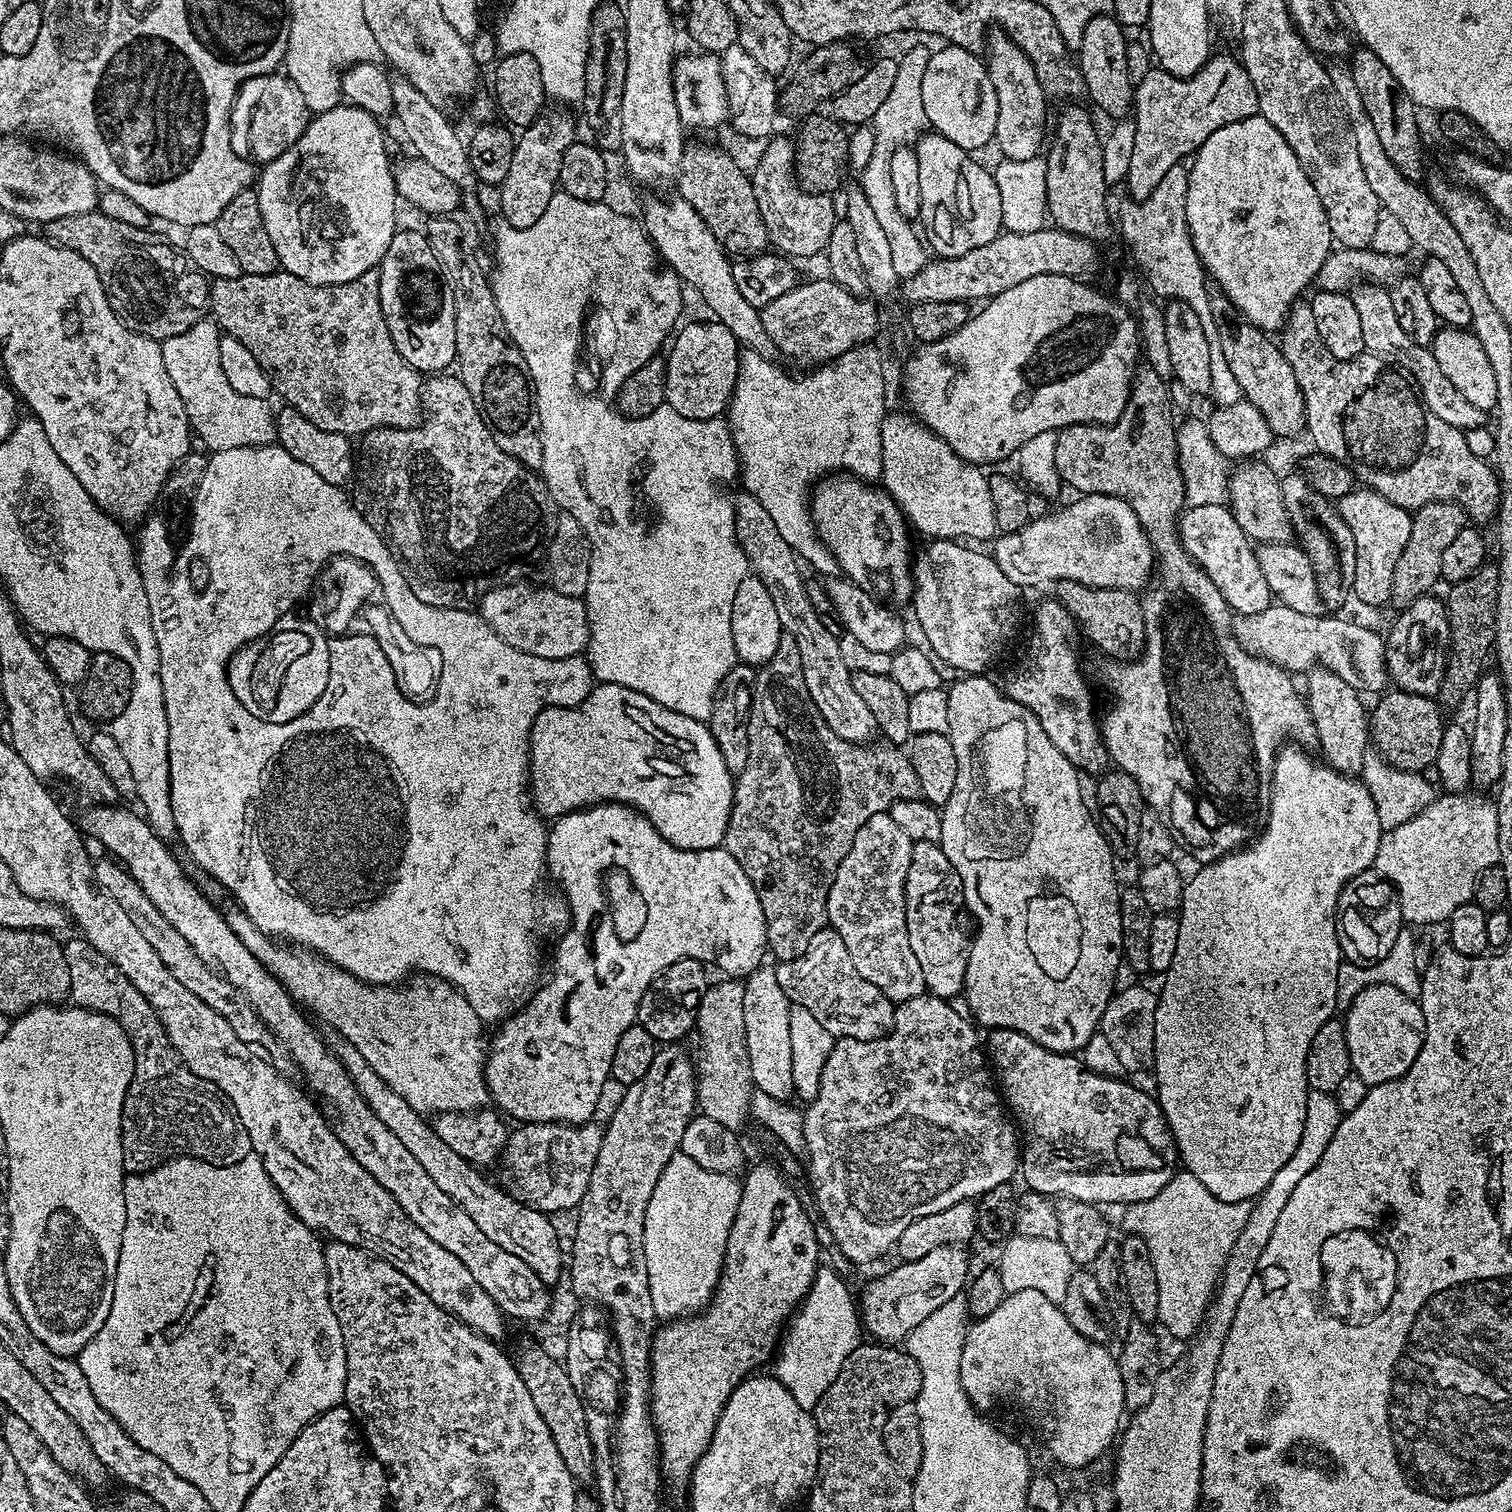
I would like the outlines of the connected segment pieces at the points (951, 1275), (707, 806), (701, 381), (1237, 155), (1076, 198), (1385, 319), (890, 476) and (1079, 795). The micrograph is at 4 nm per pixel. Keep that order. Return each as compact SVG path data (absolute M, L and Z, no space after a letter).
M947 1244L930 1250L930 1254L917 1260L897 1263L893 1272L872 1280L858 1296L858 1311L863 1331L876 1342L907 1341L910 1330L918 1326L938 1306L950 1302L950 1298L961 1295L970 1279L968 1256L963 1247Z
M597 683L592 693L580 703L578 708L543 708L536 716L532 733L528 735L528 767L530 769L530 795L532 803L541 817L559 818L577 812L579 808L590 808L594 804L626 804L635 812L640 812L670 842L686 850L706 850L719 848L724 843L726 826L732 809L732 789L734 774L722 759L722 750L714 742L714 734L708 729L707 723L694 718L686 718L686 714L678 714L658 702L654 698L646 698L646 694L638 694L638 690L630 690L626 686Z
M709 320L690 322L684 326L682 324L671 344L668 348L670 354L666 356L665 361L665 405L691 420L712 420L721 417L727 411L736 385L740 353L737 340L726 326Z
M1257 114L1242 122L1230 122L1230 126L1222 126L1222 130L1214 130L1214 134L1210 134L1210 138L1206 138L1206 142L1202 142L1202 146L1196 149L1191 157L1188 178L1189 189L1186 191L1185 206L1186 222L1188 223L1190 238L1193 240L1194 250L1197 251L1204 271L1224 291L1226 298L1240 311L1243 319L1269 334L1279 333L1288 323L1288 313L1291 312L1292 305L1303 297L1300 295L1307 290L1308 283L1311 285L1315 281L1316 275L1322 270L1326 258L1334 248L1326 210L1306 174L1302 162L1298 162L1298 154L1294 154L1294 150L1290 150L1286 138L1282 138L1282 134L1266 117Z
M1068 108L1056 120L1056 137L1052 140L1052 149L1046 152L1046 198L1048 199L1048 216L1053 220L1055 227L1060 228L1063 232L1069 232L1075 236L1085 236L1087 240L1103 242L1108 236L1108 192L1110 185L1102 174L1102 136L1096 133L1096 124L1088 117L1087 112L1082 108Z
M1360 282L1355 285L1351 298L1354 306L1358 306L1358 319L1362 325L1362 342L1365 349L1372 354L1393 352L1394 355L1401 356L1412 367L1411 375L1414 377L1418 395L1430 410L1430 414L1442 418L1442 422L1461 430L1482 428L1489 423L1489 413L1485 409L1474 406L1462 394L1458 394L1458 386L1454 386L1454 382L1450 382L1450 378L1442 374L1442 366L1438 366L1438 358L1434 358L1431 347L1417 344L1387 287L1375 282Z
M887 413L882 422L881 483L905 514L905 519L916 529L933 539L986 540L997 533L994 504L990 497L988 476L979 465L967 463L911 413Z
M968 674L963 678L956 678L960 680L954 681L952 685L947 685L946 688L948 693L948 731L946 735L954 746L954 758L958 758L958 778L954 781L954 794L950 794L950 798L942 805L942 811L940 813L942 834L940 835L938 843L940 849L946 854L946 858L950 858L954 870L958 870L960 881L964 887L964 903L969 913L974 917L974 935L972 936L972 948L968 952L968 965L966 966L966 978L964 979L962 996L963 999L968 999L969 1009L967 1008L967 1011L977 1025L985 1024L985 1029L988 1030L993 1028L1018 1030L1018 1034L1026 1034L1026 1038L1030 1038L1034 1042L1046 1046L1046 1050L1076 1054L1083 1050L1086 1042L1090 1042L1092 1036L1097 1035L1100 1020L1103 1018L1103 1012L1106 1010L1107 1004L1111 1002L1116 987L1116 971L1122 962L1122 914L1120 913L1120 893L1122 888L1121 885L1116 885L1116 868L1112 865L1114 853L1112 847L1106 842L1106 838L1102 834L1097 817L1094 815L1089 801L1088 804L1084 801L1084 792L1080 789L1081 773L1072 765L1070 758L1066 758L1066 754L1062 754L1062 750L1058 750L1058 746L1054 746L1054 742L1050 742L1050 738L1046 738L1046 730L1042 730L1038 718L1033 715L1029 708L1022 706L1018 702L1014 702L1011 698L1004 695L1003 691L997 685L995 688L986 677L987 675L984 674Z

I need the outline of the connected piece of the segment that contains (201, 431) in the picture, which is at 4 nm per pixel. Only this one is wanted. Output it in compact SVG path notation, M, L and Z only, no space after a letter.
M215 319L199 320L186 334L178 334L174 338L162 341L162 359L166 361L166 370L170 373L170 382L174 382L174 390L178 390L178 398L182 398L182 406L186 406L188 426L195 439L200 440L212 452L234 450L235 448L257 448L276 440L276 417L271 403L262 398L246 398L246 394L238 394L226 382L226 374L222 374L222 361L218 354L218 346L222 329Z

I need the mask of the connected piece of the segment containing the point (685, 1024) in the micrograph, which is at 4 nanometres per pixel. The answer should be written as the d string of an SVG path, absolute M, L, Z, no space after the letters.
M679 960L666 966L650 982L646 994L642 994L636 1011L636 1023L643 1026L646 1034L653 1036L661 1045L683 1041L688 1031L696 1028L696 1013L703 994L710 987L710 979L704 973L705 965L698 960Z

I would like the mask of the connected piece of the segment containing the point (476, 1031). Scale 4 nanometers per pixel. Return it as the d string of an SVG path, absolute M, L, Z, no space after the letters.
M239 906L227 909L226 915L228 925L234 934L238 934L238 938L242 938L246 950L258 957L313 1017L325 1020L337 1035L350 1042L366 1058L375 1074L401 1095L414 1111L421 1114L474 1112L489 1103L488 1083L484 1077L486 1024L478 1018L478 1014L474 1014L474 1006L470 1006L470 1002L466 1002L464 995L450 982L439 980L436 976L416 974L399 986L365 984L357 976L343 972L336 964L331 964L311 950L297 951L300 953L295 956L291 947L258 930L258 926Z

